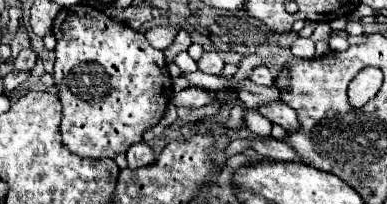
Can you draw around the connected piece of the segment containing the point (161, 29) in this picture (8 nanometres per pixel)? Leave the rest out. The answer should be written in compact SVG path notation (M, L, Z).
M167 23L167 25L151 27L151 29L145 33L145 37L147 37L147 41L149 41L155 49L167 49L167 47L173 43L173 39L175 39L177 29L179 29L177 25Z

